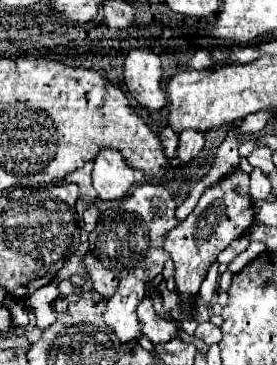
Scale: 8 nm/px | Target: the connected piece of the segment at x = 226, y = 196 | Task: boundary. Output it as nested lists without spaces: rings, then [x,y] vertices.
[[[233,168],[217,184],[211,184],[199,198],[193,212],[183,220],[183,224],[175,226],[167,234],[163,248],[175,260],[175,282],[185,302],[193,304],[193,298],[199,292],[207,268],[217,260],[217,254],[225,250],[233,240],[241,238],[253,226],[253,222],[255,206],[249,196],[249,174],[239,168]]]

